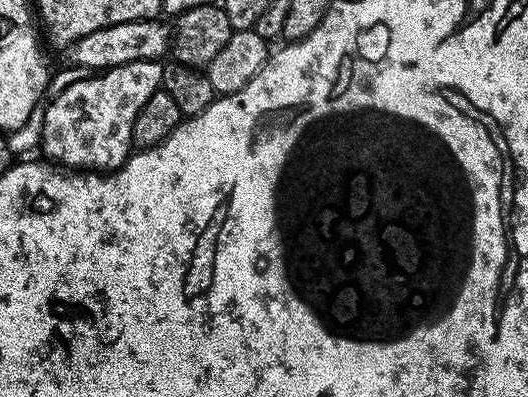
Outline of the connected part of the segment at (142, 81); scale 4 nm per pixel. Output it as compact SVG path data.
M135 60L86 76L89 76L86 80L67 85L44 105L45 117L41 120L44 159L69 170L120 168L134 147L133 127L139 110L143 110L143 102L161 88L162 61Z

